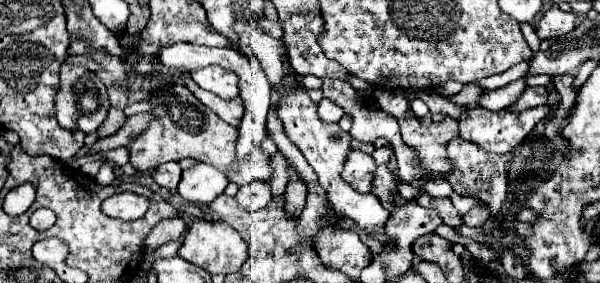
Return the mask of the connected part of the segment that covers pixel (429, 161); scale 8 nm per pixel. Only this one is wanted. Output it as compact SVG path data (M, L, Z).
M408 116L400 122L402 140L418 150L422 166L428 170L448 172L450 162L446 160L446 144L458 136L458 122L446 118L440 126L422 128L416 116Z

